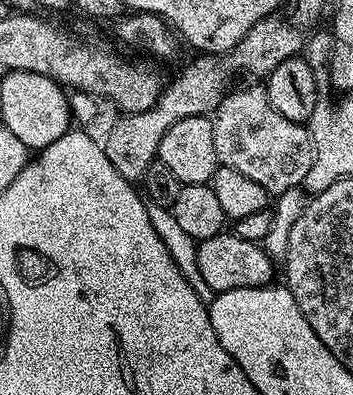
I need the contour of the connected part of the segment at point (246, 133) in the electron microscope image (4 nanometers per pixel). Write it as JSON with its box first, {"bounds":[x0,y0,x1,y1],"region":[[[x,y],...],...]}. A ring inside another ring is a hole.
{"bounds":[212,86,313,196],"region":[[[249,86],[222,97],[220,106],[212,115],[215,137],[215,150],[218,163],[222,167],[238,170],[247,178],[254,179],[263,186],[271,196],[278,196],[287,190],[300,187],[309,172],[313,162],[313,142],[308,127],[305,124],[291,122],[284,118],[272,106],[269,91],[266,87]]]}

